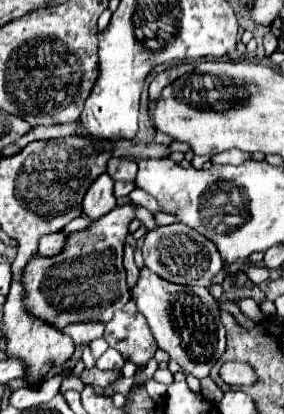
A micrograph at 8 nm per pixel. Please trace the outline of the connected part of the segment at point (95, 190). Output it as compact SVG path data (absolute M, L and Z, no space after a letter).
M103 173L99 175L89 191L83 197L83 213L89 215L91 221L103 217L107 211L111 211L115 207L115 195L113 195L113 179Z

